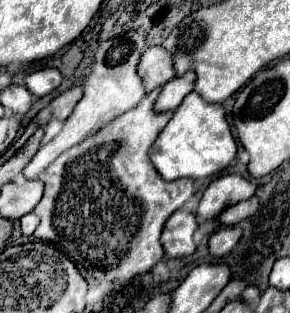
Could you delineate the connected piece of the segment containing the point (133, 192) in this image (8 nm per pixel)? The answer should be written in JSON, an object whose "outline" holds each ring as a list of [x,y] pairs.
{"outline":[[[154,89],[154,91],[148,93],[134,109],[130,109],[130,111],[126,111],[124,115],[116,117],[112,123],[108,123],[104,129],[100,129],[100,131],[94,133],[92,137],[88,137],[88,139],[84,139],[82,143],[74,145],[72,149],[64,151],[64,153],[40,175],[40,179],[44,181],[46,189],[44,189],[42,201],[40,201],[40,203],[36,205],[36,209],[34,209],[34,213],[40,217],[40,225],[36,227],[34,237],[40,239],[40,241],[46,241],[46,243],[56,245],[70,261],[78,263],[78,265],[80,265],[90,277],[94,277],[96,281],[108,281],[108,283],[112,283],[112,281],[130,281],[130,279],[134,279],[134,277],[138,277],[138,275],[148,273],[158,261],[162,261],[162,255],[164,255],[162,245],[160,245],[162,227],[164,227],[164,223],[168,221],[168,217],[170,217],[176,209],[180,209],[180,207],[194,195],[194,181],[192,181],[192,179],[176,179],[176,181],[170,181],[170,183],[168,183],[168,181],[164,181],[164,179],[156,173],[156,169],[152,167],[152,163],[150,163],[150,159],[148,159],[148,149],[150,149],[150,145],[152,145],[154,139],[158,137],[160,129],[164,129],[166,123],[168,123],[168,119],[172,117],[172,113],[154,113],[152,105],[154,105],[158,93],[160,93],[160,89]]]}

